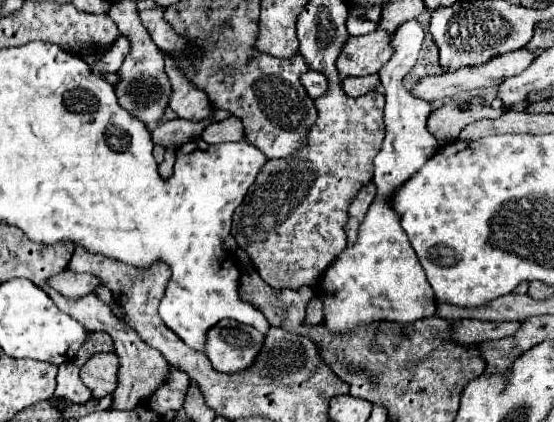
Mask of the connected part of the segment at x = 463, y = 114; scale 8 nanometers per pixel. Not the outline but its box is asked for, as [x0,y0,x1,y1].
[427,98,501,144]

